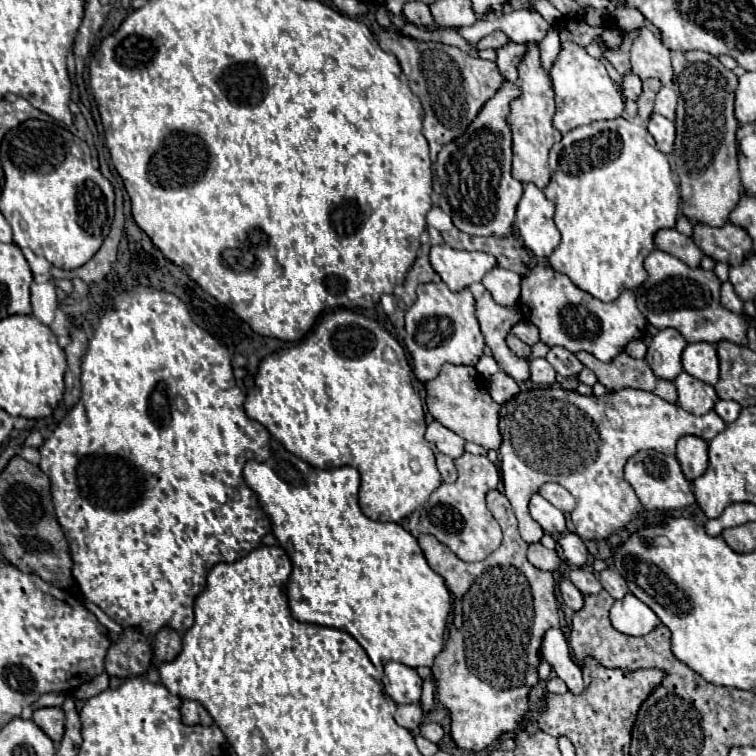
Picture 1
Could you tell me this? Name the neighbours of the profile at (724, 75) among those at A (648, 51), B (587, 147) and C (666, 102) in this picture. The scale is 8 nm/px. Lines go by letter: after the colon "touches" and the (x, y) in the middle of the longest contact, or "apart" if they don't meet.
A: touches (672, 68)
B: touches (677, 182)
C: touches (676, 103)

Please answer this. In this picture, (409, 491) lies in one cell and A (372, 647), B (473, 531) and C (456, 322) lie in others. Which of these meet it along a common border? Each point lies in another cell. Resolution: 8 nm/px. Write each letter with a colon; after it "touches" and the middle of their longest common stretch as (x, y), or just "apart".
A: touches (340, 467)
B: touches (426, 501)
C: touches (410, 364)

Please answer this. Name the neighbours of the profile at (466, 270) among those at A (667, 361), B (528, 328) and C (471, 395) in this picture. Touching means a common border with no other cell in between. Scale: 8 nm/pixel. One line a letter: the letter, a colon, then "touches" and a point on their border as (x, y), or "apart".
A: apart
B: apart
C: apart

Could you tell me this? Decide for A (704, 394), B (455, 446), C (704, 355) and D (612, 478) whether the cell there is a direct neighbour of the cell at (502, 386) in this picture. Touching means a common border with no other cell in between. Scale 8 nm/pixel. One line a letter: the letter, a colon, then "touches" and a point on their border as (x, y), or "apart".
A: apart
B: apart
C: apart
D: touches (510, 399)

